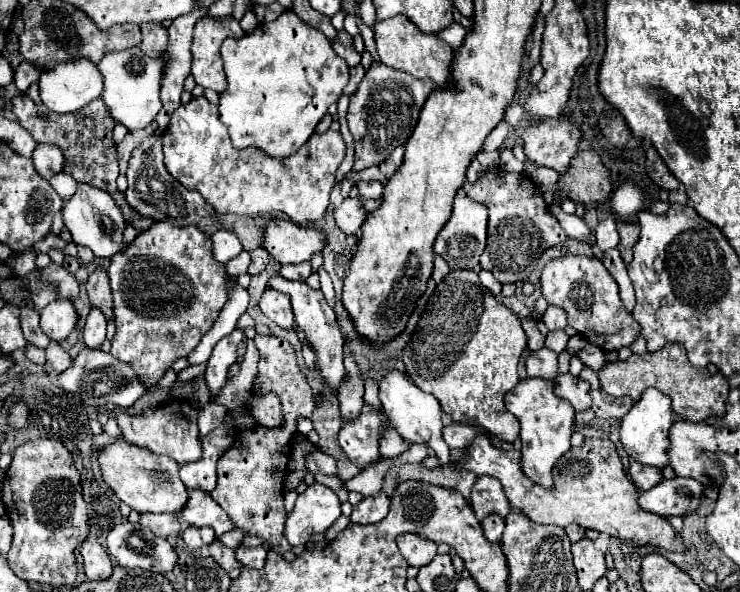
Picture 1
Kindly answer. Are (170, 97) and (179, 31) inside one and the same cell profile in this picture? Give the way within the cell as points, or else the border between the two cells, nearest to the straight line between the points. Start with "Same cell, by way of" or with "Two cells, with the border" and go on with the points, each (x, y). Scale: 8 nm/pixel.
Same cell, by way of (182, 63)

